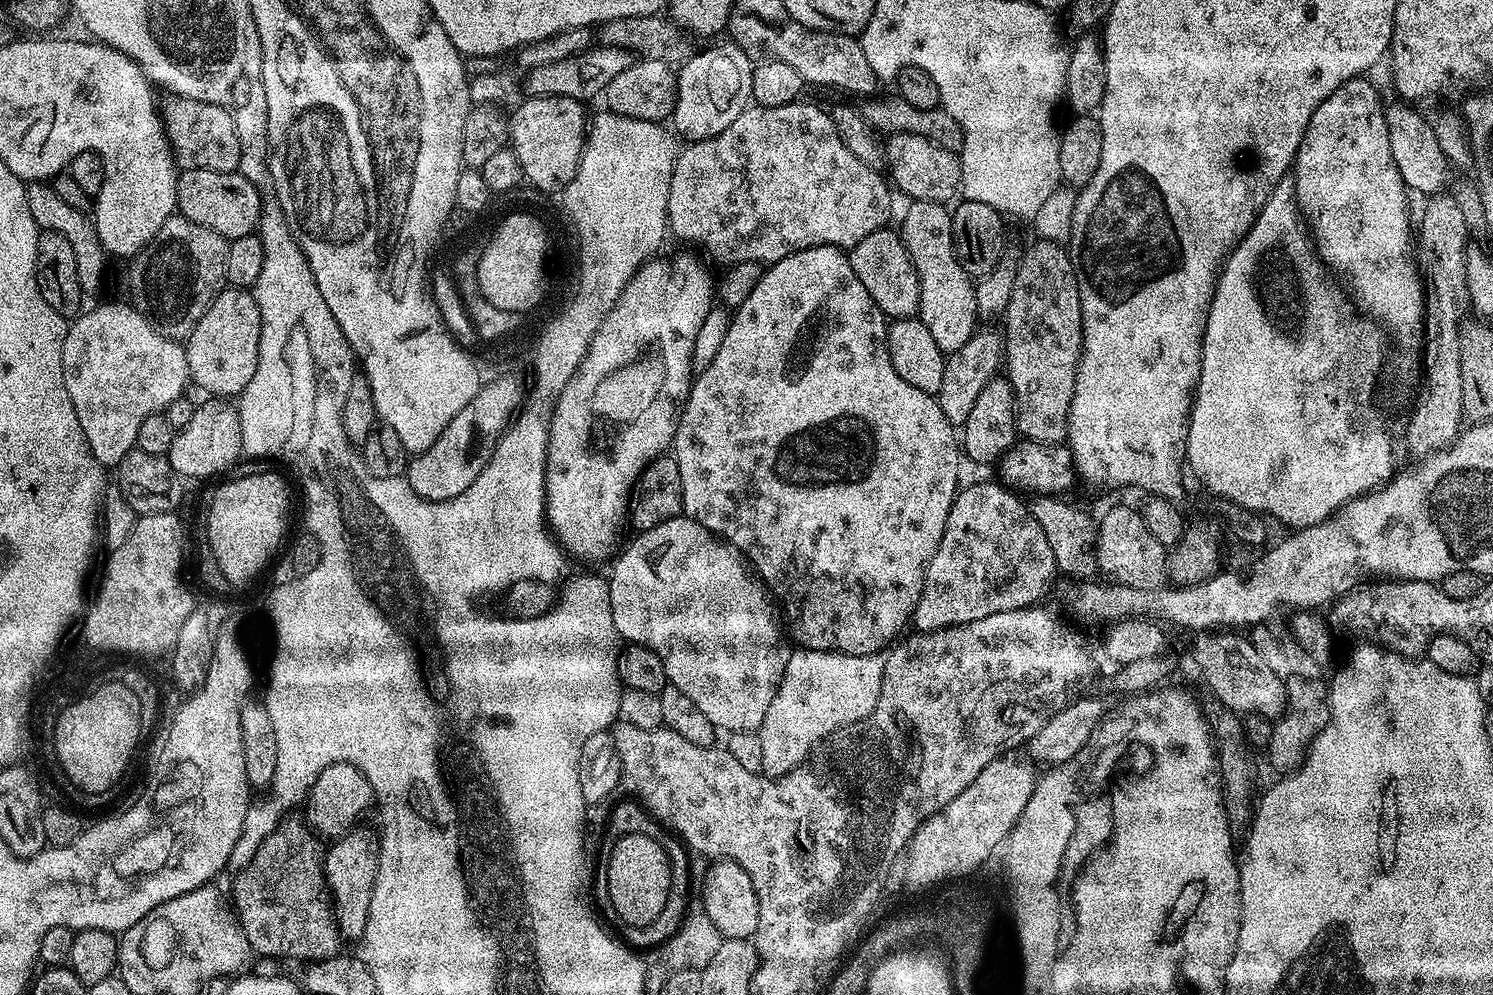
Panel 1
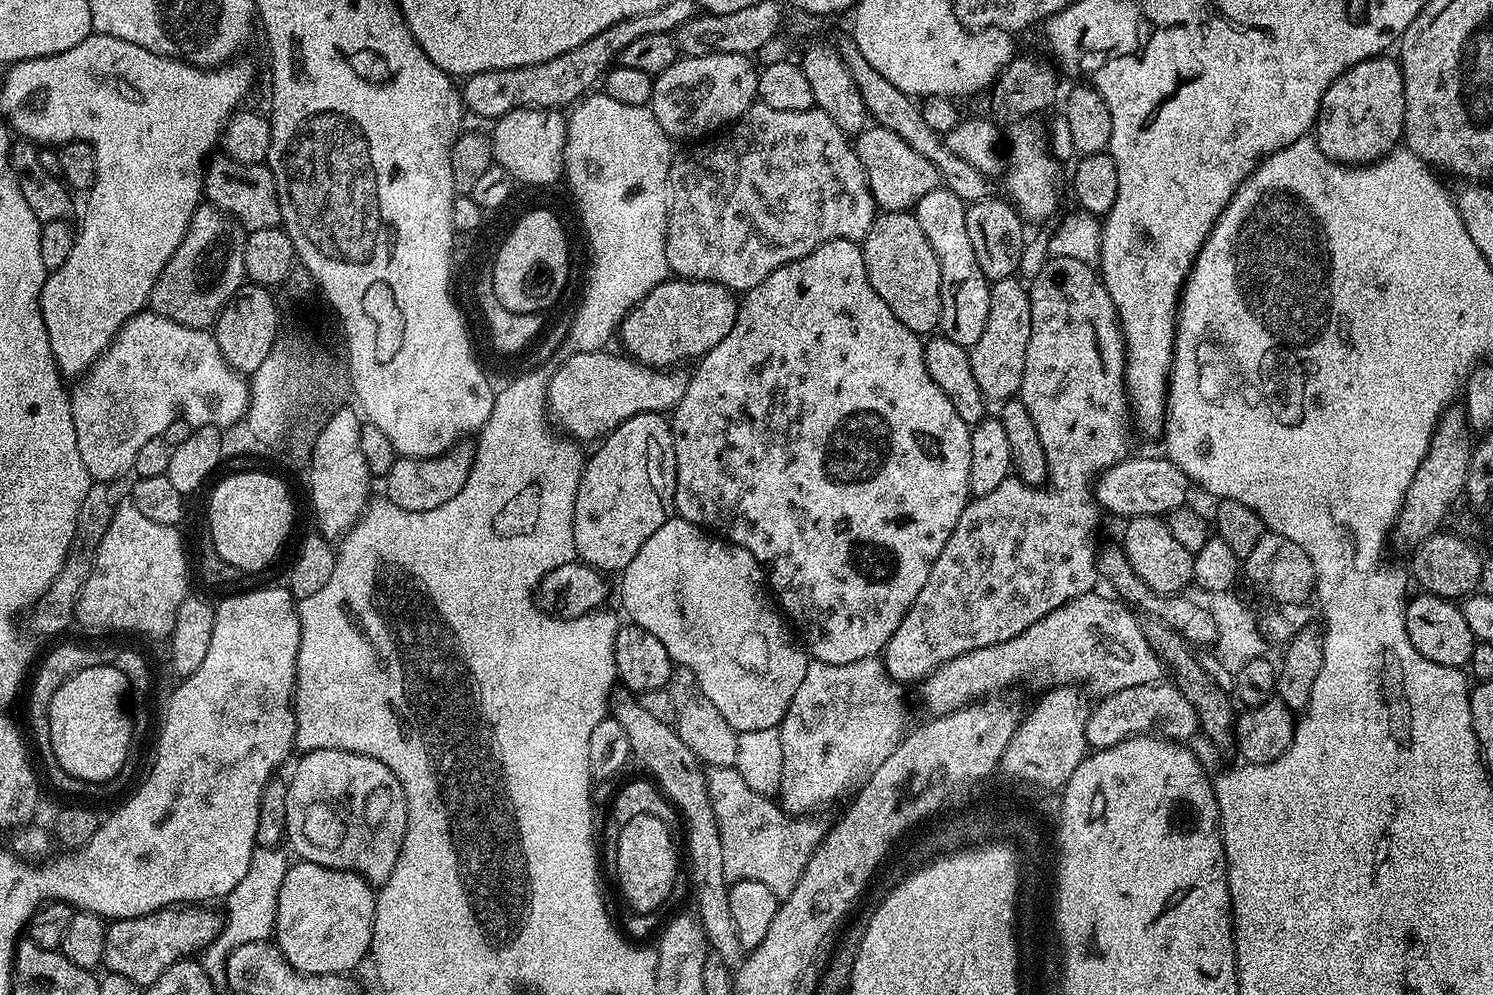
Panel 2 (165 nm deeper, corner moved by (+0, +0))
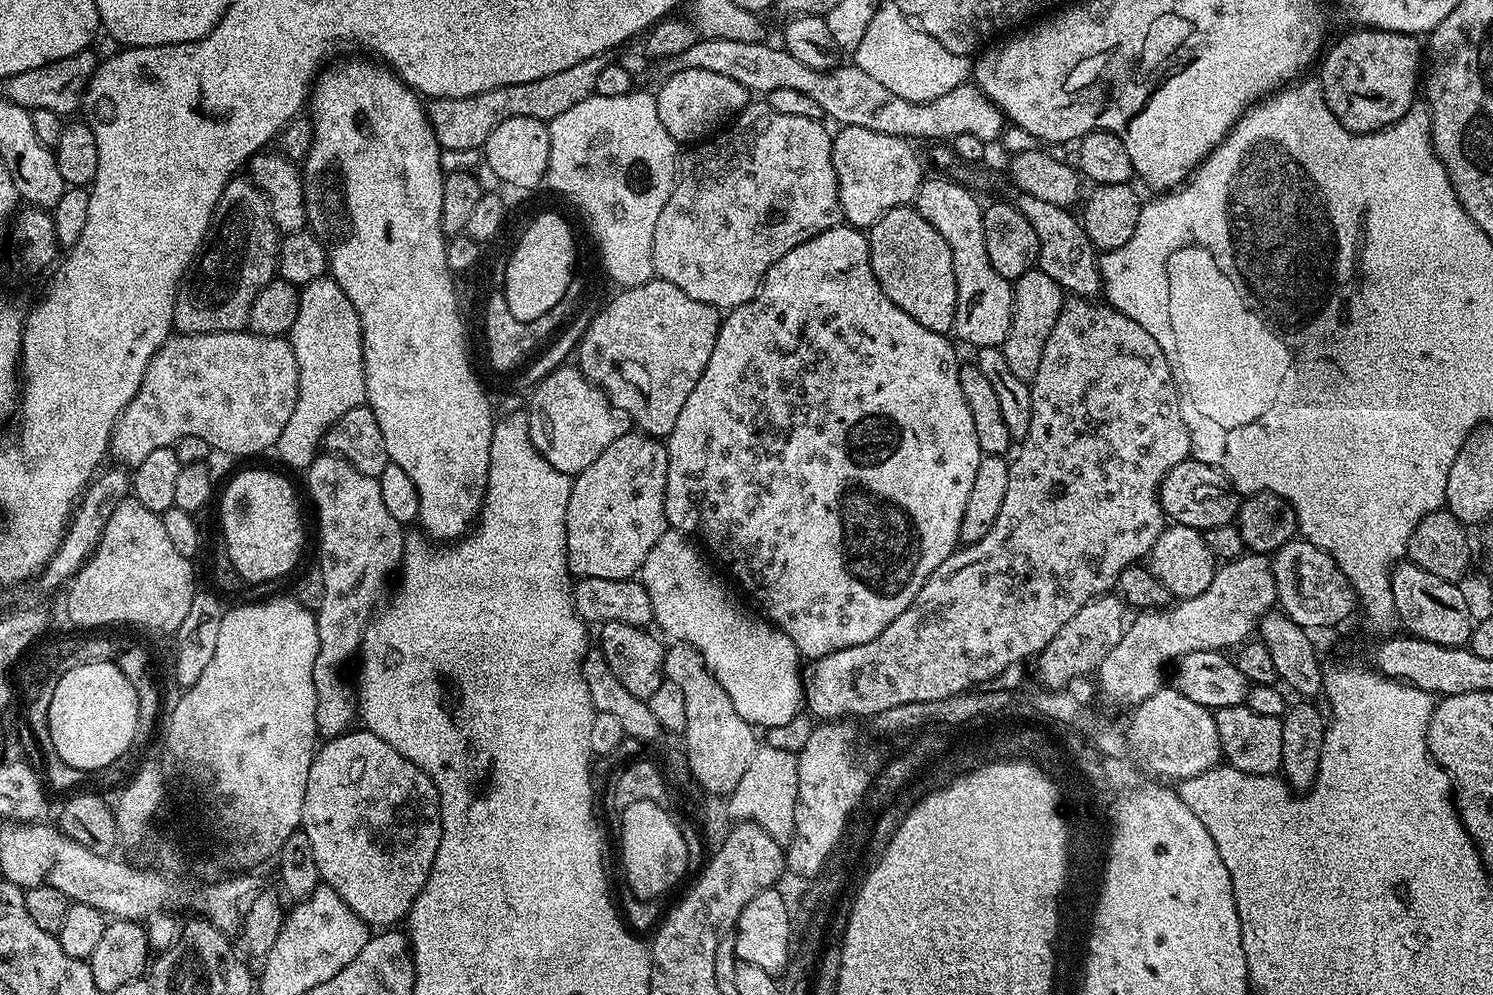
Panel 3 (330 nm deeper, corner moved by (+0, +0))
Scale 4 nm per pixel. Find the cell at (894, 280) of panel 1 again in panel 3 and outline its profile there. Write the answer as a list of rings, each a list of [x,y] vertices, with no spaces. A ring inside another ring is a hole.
[[[905,206],[895,208],[886,214],[882,214],[867,229],[868,253],[870,254],[870,266],[874,270],[874,278],[878,278],[878,286],[882,286],[882,294],[898,306],[898,310],[906,310],[914,322],[926,326],[926,330],[951,333],[956,327],[956,279],[954,278],[954,262],[950,254],[950,246],[946,246],[946,238],[922,218],[915,207]]]

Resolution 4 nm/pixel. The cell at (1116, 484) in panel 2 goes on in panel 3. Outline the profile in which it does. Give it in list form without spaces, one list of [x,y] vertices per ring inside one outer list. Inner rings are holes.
[[[1191,458],[1178,462],[1160,484],[1160,508],[1165,517],[1173,524],[1201,530],[1233,523],[1241,499],[1241,493],[1232,487],[1219,468],[1211,468],[1209,464]]]

